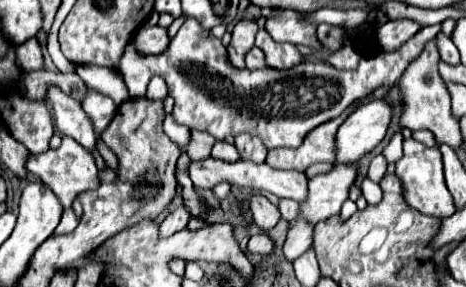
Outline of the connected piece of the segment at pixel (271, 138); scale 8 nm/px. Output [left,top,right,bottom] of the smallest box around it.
[121,18,440,148]

